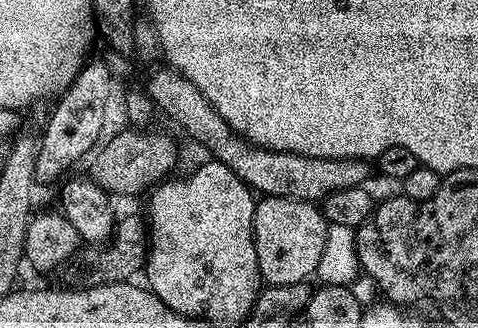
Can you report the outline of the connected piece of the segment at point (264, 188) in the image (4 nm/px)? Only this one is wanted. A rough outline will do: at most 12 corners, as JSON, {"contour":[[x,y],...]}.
{"contour":[[169,66],[155,109],[258,194],[320,202],[357,188],[369,161],[251,145]]}

